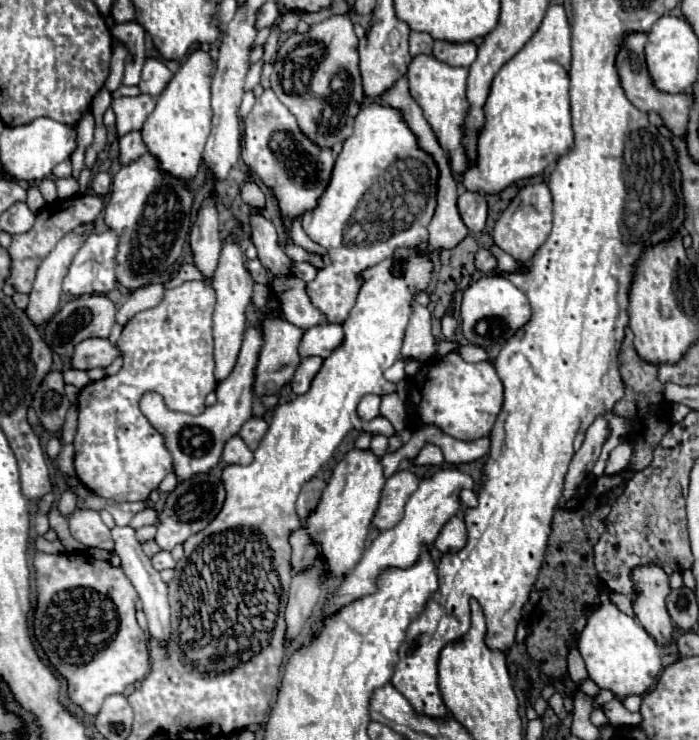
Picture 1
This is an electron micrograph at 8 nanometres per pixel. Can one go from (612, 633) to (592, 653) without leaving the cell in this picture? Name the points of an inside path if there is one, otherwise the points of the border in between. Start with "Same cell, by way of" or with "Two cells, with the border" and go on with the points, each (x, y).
Same cell, by way of (596, 650)

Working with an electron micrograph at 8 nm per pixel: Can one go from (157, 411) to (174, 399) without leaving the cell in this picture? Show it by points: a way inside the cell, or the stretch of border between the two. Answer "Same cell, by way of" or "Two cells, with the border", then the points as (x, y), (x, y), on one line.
Two cells, with the border (165, 438), (141, 412), (140, 401), (146, 393), (154, 392), (160, 394), (165, 401), (165, 406), (173, 412), (197, 415)

